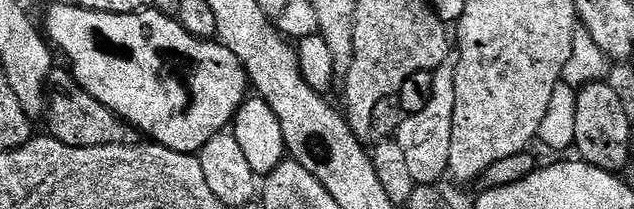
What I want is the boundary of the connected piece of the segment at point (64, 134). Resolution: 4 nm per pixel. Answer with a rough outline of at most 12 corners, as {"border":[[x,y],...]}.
{"border":[[51,66],[44,120],[73,147],[135,146],[140,132]]}

